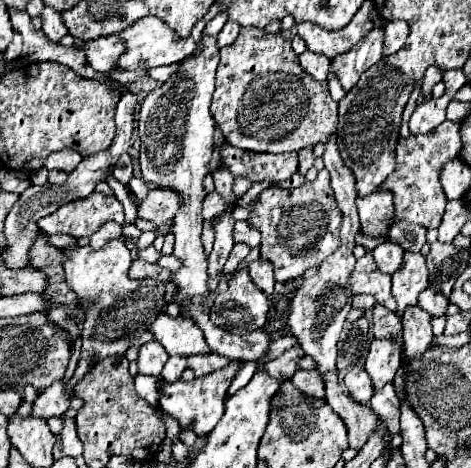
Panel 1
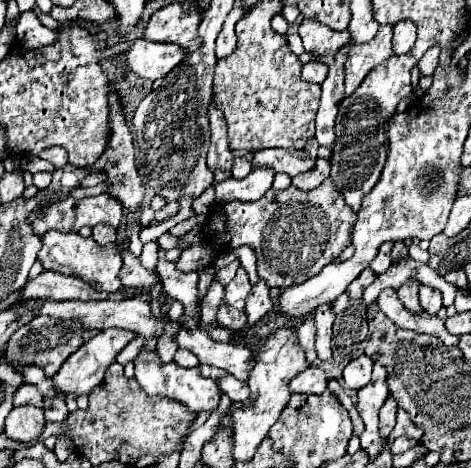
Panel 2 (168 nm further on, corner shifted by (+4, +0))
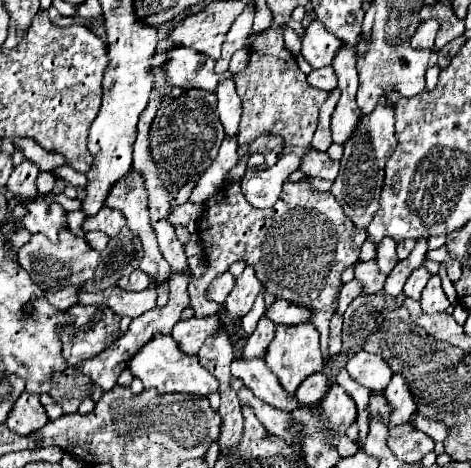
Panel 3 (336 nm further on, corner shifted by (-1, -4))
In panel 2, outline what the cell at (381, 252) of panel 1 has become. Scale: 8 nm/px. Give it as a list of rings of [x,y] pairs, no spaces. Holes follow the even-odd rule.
[[[391,242],[381,244],[379,254],[377,254],[377,256],[375,256],[375,260],[371,262],[371,270],[373,270],[375,274],[383,274],[383,272],[387,272],[387,270],[389,270],[389,266],[391,266],[391,258],[389,258],[391,248],[393,248],[393,244],[391,244]]]

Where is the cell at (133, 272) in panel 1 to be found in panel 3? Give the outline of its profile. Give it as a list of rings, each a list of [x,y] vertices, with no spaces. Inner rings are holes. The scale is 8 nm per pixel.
[[[134,270],[130,276],[124,276],[118,280],[118,286],[122,290],[130,290],[130,292],[144,290],[144,288],[148,288],[148,284],[150,284],[150,278],[142,270]]]

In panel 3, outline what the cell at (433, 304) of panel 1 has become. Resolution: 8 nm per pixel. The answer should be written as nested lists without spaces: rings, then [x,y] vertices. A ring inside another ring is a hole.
[[[432,276],[430,282],[426,284],[426,288],[422,290],[422,298],[420,298],[420,304],[422,304],[422,310],[426,314],[434,314],[434,312],[444,312],[450,302],[440,286],[440,276]]]

